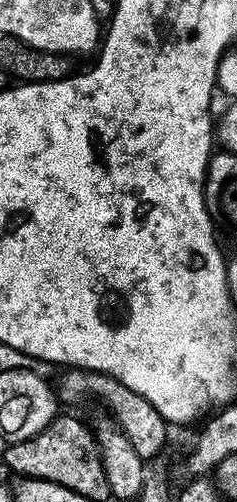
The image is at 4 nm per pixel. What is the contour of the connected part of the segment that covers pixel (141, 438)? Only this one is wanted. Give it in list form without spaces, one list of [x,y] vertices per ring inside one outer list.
[[[71,367],[56,383],[56,395],[63,405],[78,404],[81,400],[90,400],[93,396],[102,396],[102,400],[107,404],[109,415],[124,430],[128,442],[132,442],[132,450],[140,454],[143,462],[150,462],[153,456],[158,456],[162,452],[162,447],[166,444],[166,428],[168,422],[136,390],[128,390],[120,381],[112,379],[105,372],[87,372],[85,368]]]

